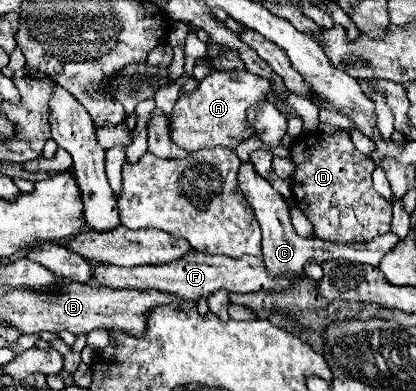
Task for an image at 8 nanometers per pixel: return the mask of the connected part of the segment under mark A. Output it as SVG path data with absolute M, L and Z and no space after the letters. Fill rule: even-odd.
M216 71L200 81L198 91L188 97L180 97L174 113L170 115L172 141L188 153L204 147L236 147L240 141L252 137L256 131L248 121L248 109L260 107L268 99L270 81L252 73Z

